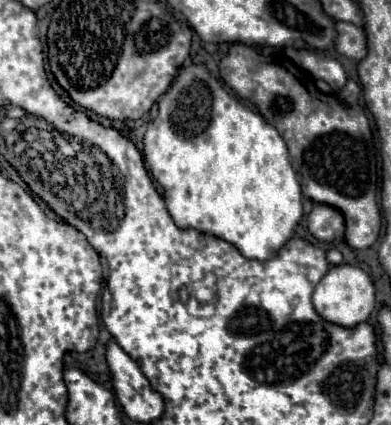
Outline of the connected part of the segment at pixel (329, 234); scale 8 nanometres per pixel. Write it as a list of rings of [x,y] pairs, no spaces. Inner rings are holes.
[[[316,205],[308,215],[308,231],[320,241],[334,241],[344,237],[344,217],[330,205]]]

